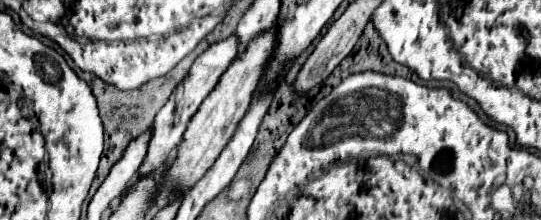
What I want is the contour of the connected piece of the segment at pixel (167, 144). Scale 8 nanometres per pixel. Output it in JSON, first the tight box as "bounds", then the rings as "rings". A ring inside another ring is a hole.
{"bounds":[136,35,236,179],"rings":[[[232,35],[232,39],[224,39],[224,43],[214,43],[212,47],[208,47],[208,51],[204,51],[202,55],[196,57],[194,65],[190,67],[188,75],[184,77],[184,81],[176,87],[176,91],[170,95],[170,99],[166,101],[166,105],[158,111],[156,115],[156,121],[152,125],[152,137],[148,141],[148,151],[146,151],[146,157],[144,157],[144,163],[140,165],[136,177],[142,179],[154,171],[162,171],[164,163],[170,159],[172,151],[176,151],[184,131],[186,131],[186,125],[188,121],[192,119],[192,115],[198,111],[198,107],[202,105],[202,101],[214,91],[214,87],[218,85],[222,73],[228,69],[228,65],[234,61],[236,57],[236,35]]]}

